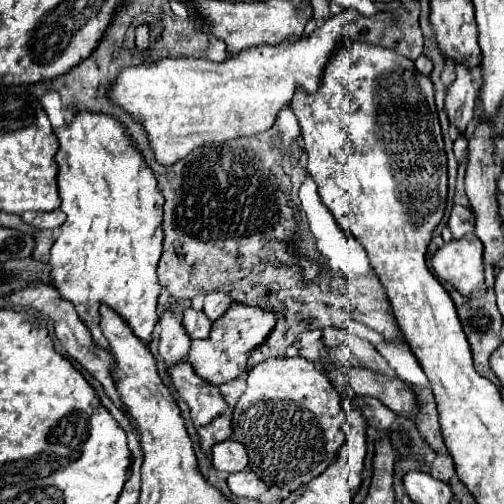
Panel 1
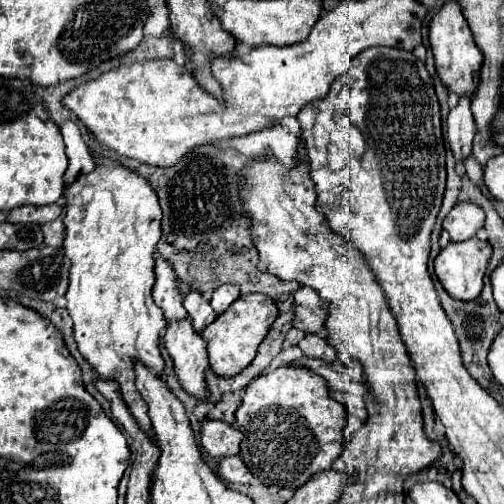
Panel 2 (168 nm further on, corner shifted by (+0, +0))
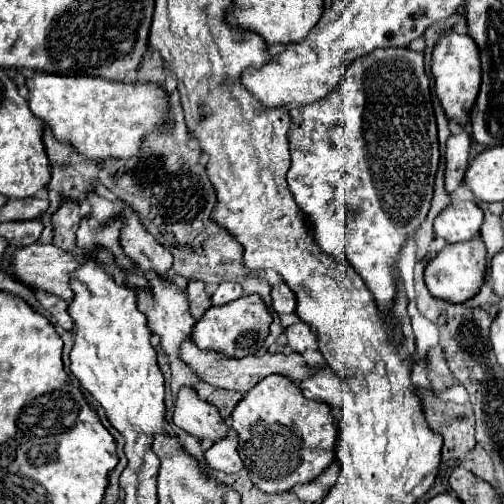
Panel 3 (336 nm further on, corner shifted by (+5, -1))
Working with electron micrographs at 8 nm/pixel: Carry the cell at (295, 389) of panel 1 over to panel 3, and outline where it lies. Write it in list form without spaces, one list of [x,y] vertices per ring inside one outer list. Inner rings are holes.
[[[268,375],[242,397],[232,413],[232,429],[238,433],[238,453],[248,477],[266,493],[284,493],[296,483],[308,483],[316,479],[336,457],[334,449],[338,441],[338,429],[330,407],[326,403],[306,399],[300,387],[284,375]]]

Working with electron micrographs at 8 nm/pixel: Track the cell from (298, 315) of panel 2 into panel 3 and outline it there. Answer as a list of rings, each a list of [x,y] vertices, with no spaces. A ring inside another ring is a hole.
[[[286,283],[272,285],[272,307],[278,315],[296,313],[296,299],[294,293],[286,287]]]

